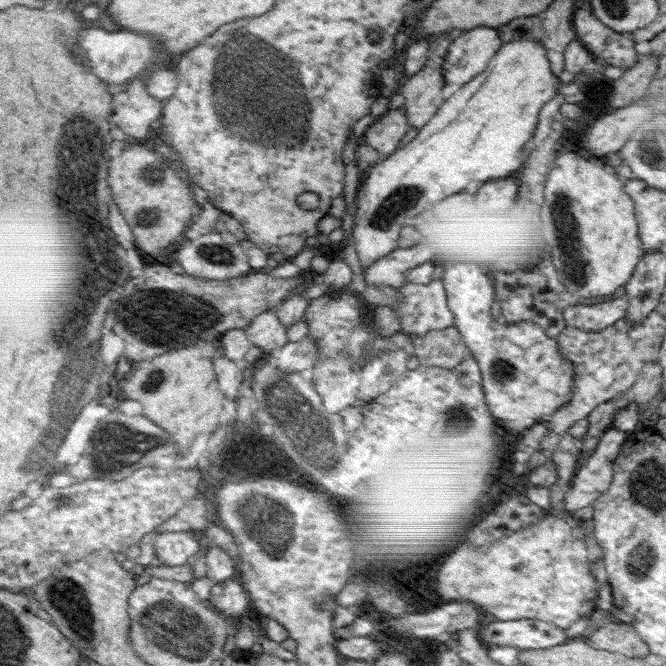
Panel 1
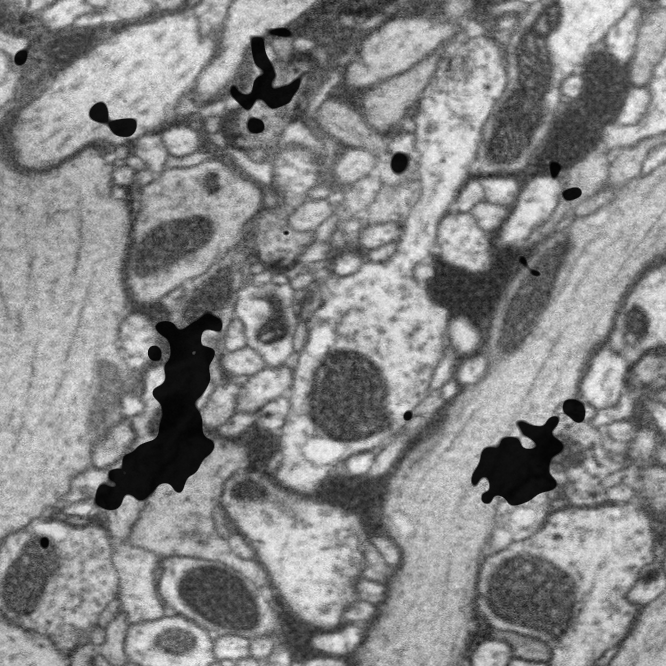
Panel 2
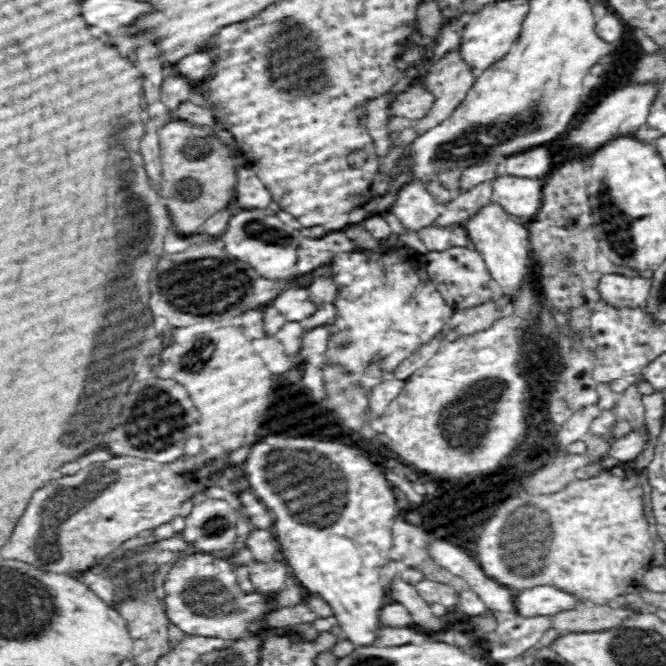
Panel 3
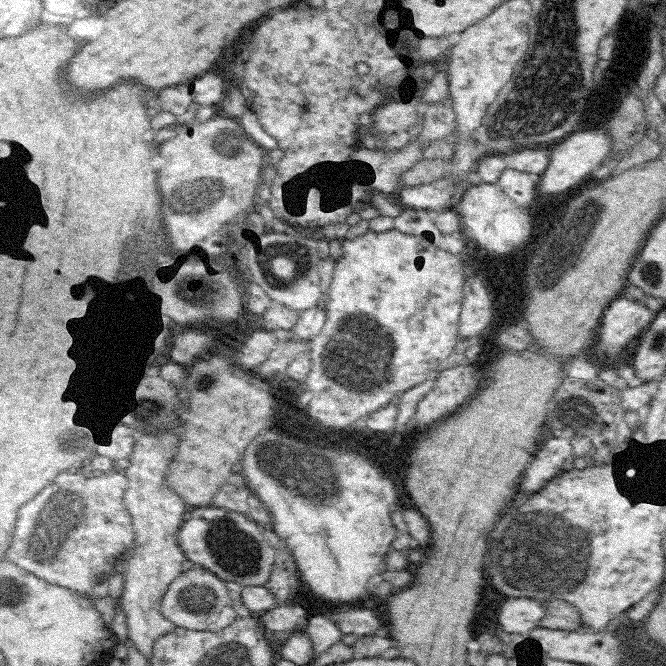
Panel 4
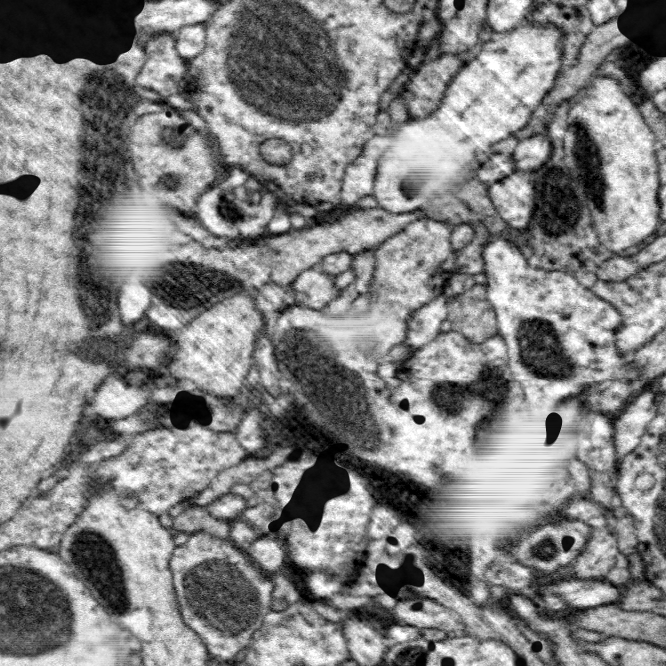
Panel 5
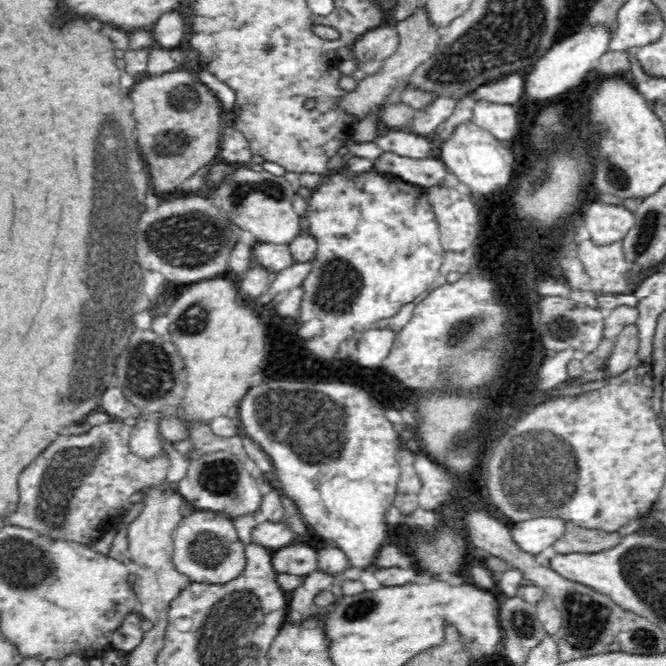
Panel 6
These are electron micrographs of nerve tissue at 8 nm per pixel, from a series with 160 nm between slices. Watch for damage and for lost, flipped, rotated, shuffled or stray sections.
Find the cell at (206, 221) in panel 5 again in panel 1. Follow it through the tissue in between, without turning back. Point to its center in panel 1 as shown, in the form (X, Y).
(210, 259)

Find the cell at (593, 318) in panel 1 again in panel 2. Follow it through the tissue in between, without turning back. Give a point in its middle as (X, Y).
(608, 376)

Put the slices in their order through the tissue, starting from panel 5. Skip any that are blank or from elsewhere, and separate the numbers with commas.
5, 1, 3, 6, 4, 2

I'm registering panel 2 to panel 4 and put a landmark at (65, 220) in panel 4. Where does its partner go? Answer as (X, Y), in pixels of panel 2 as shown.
(37, 266)

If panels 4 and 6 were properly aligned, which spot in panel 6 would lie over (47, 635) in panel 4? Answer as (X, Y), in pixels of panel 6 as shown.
(58, 596)

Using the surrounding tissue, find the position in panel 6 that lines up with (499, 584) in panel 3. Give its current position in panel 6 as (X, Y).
(505, 512)

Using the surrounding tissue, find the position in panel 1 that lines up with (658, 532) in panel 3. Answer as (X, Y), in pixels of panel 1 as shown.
(618, 572)

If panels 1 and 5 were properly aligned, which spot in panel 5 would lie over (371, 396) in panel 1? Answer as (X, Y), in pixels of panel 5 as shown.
(408, 361)

